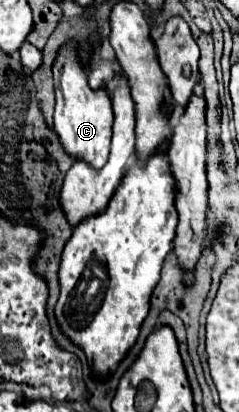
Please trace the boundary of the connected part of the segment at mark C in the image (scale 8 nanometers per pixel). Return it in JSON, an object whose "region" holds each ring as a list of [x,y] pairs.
{"region":[[[74,43],[66,45],[66,47],[58,53],[58,59],[56,59],[52,71],[54,71],[54,89],[56,89],[54,131],[58,133],[62,147],[64,147],[66,153],[72,155],[74,159],[84,159],[84,161],[88,161],[94,169],[102,169],[104,163],[108,161],[108,149],[110,149],[110,139],[112,139],[112,121],[114,121],[110,95],[108,95],[104,89],[94,91],[94,89],[88,87],[88,69],[80,65]]]}

